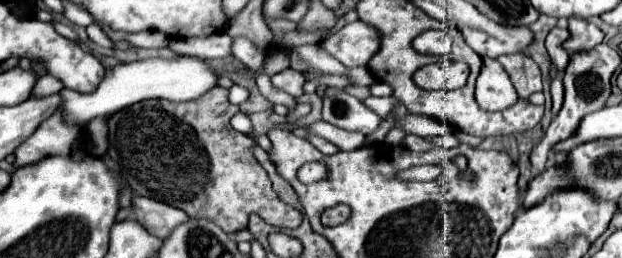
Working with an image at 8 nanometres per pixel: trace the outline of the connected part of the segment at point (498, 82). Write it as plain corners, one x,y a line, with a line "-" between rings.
484,59
482,69
476,81
476,97
478,105
484,111
502,111
518,101
516,89
496,59

